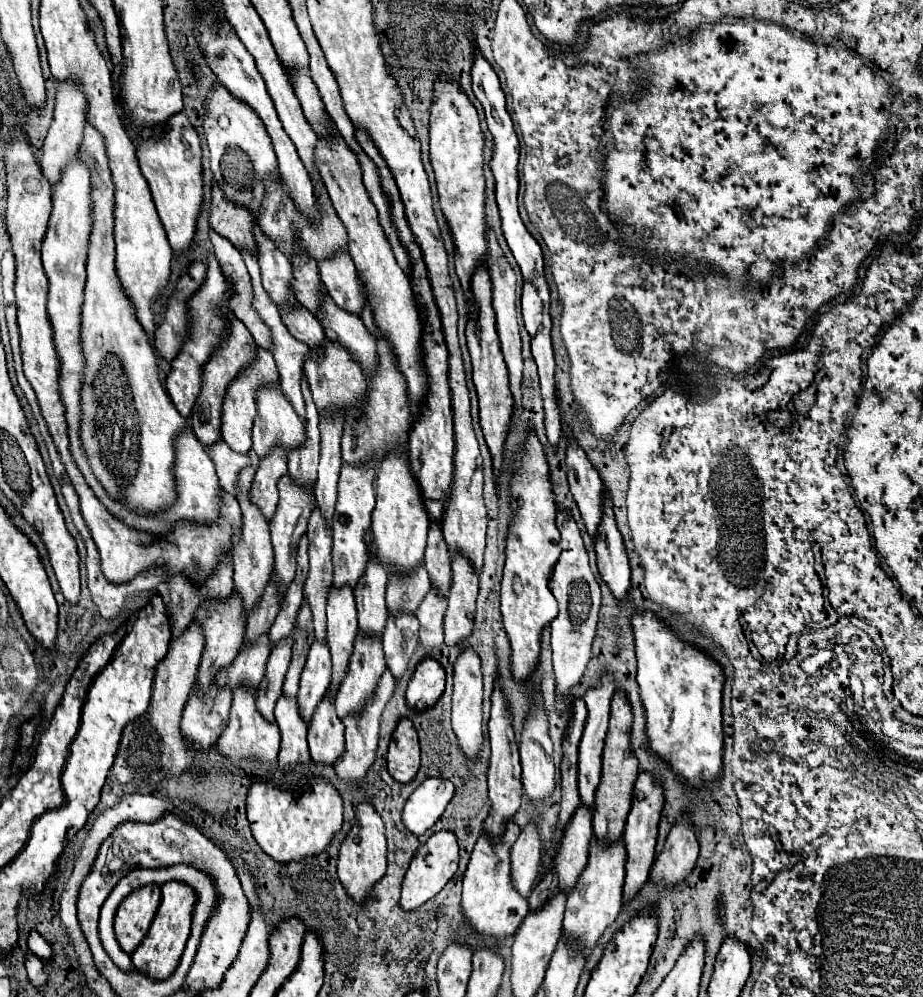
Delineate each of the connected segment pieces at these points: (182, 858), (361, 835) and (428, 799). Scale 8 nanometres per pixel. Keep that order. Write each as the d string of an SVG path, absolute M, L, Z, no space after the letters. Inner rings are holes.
M165 813L155 823L137 823L137 821L125 821L115 827L115 831L101 843L101 849L97 853L97 859L81 883L79 899L77 899L77 915L81 929L89 941L95 965L109 965L109 955L101 945L97 921L99 921L99 909L107 895L113 891L117 881L123 877L123 871L135 869L135 867L147 867L147 869L159 869L159 867L171 867L177 863L189 863L197 867L199 871L215 877L215 889L219 895L219 907L215 911L215 917L231 917L231 963L237 957L237 951L243 943L247 925L249 925L249 901L241 889L241 883L237 879L237 873L231 865L231 861L225 857L225 853L215 847L195 825L187 823L183 817L175 813Z
M363 801L363 803L357 805L355 825L345 835L345 839L341 843L341 849L339 849L339 861L337 861L339 879L341 879L343 887L347 889L347 893L355 901L367 899L367 895L371 891L371 885L375 885L375 881L379 881L379 877L383 877L385 855L387 855L387 847L385 847L385 825L383 825L383 819L375 811L373 803Z
M427 777L407 799L403 809L403 823L415 835L423 835L441 817L453 799L453 783L439 777Z

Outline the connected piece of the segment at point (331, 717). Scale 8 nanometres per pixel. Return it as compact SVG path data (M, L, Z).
M325 693L319 707L315 709L309 725L309 749L311 757L321 763L333 765L335 759L345 749L345 737L343 737L343 723L335 713L335 703L331 701L331 693Z

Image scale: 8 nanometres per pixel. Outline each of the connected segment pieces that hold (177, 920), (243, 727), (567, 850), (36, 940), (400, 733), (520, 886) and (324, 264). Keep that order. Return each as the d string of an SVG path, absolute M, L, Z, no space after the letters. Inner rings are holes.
M169 881L161 887L161 891L163 891L161 905L151 923L151 929L145 935L145 939L139 943L139 947L131 953L131 961L141 973L149 973L151 977L159 977L159 979L169 977L175 971L177 961L181 959L181 953L185 949L187 937L191 931L191 915L193 915L193 907L197 903L197 893L187 883Z
M239 685L233 689L229 723L227 723L227 729L223 731L223 737L219 737L219 741L217 741L217 751L235 763L239 763L241 759L255 757L263 765L275 767L277 765L277 753L279 753L279 739L281 739L279 727L275 723L265 721L263 715L259 715L255 699L257 699L257 691L253 687L247 689L247 685Z
M579 805L565 825L565 831L559 839L555 857L559 859L557 865L557 891L569 893L575 887L575 881L579 879L579 873L587 865L587 853L589 853L589 841L593 837L591 829L593 813L587 805Z
M31 931L27 943L29 943L29 949L31 949L39 959L51 959L51 947L47 945L47 941L45 941L37 931Z
M401 719L393 731L389 753L387 753L389 773L395 781L407 783L417 775L419 769L419 739L413 723Z
M529 823L521 829L521 835L517 837L513 849L511 849L511 875L513 885L519 893L525 893L529 897L541 865L541 837L539 837L539 825Z
M335 253L329 259L319 261L319 277L327 287L331 299L345 311L359 315L365 303L359 275L349 253Z

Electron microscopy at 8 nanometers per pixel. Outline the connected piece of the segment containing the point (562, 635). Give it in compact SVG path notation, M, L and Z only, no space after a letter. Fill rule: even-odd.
M557 511L555 521L557 521L557 529L561 533L561 541L559 541L561 555L549 577L549 589L559 603L559 613L549 625L551 625L553 667L555 667L555 679L557 679L557 709L563 711L563 709L567 709L571 687L581 681L585 665L591 657L591 643L593 643L595 627L597 627L601 591L599 591L599 583L595 581L595 577L591 573L587 549L583 545L577 523L573 521L573 517L567 511Z

